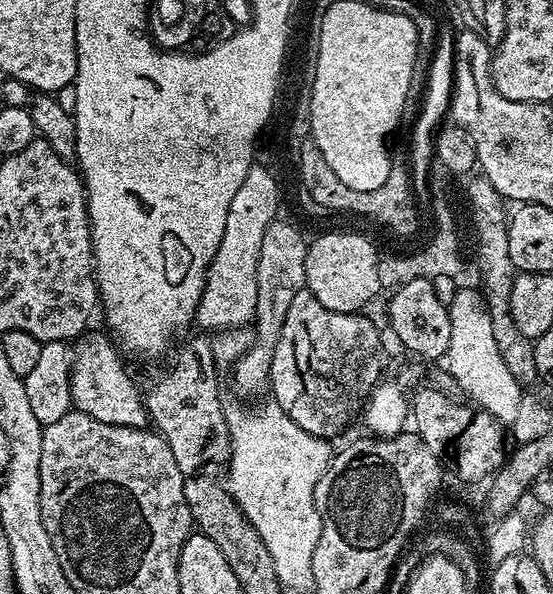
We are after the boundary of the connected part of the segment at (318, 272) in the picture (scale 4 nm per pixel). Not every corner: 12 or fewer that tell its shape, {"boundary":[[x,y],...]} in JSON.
{"boundary":[[316,236],[306,289],[329,311],[357,313],[381,293],[360,237]]}

